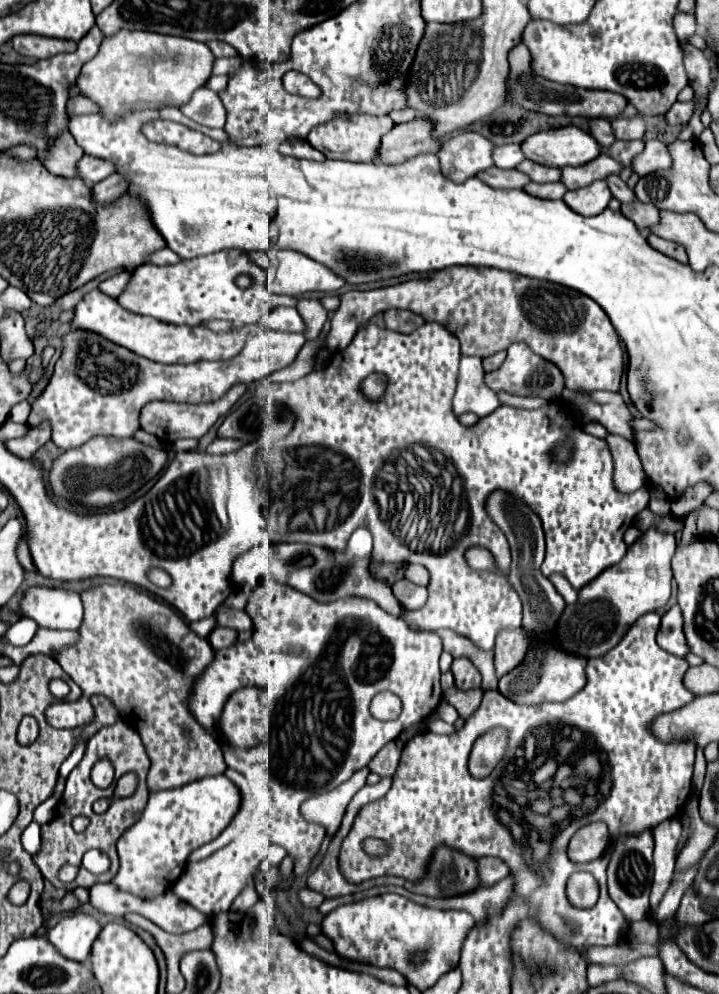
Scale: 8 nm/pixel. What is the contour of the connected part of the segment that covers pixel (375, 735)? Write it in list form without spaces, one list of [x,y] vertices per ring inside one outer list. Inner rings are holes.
[[[253,578],[250,591],[245,610],[255,624],[253,638],[245,644],[233,644],[227,650],[215,652],[213,664],[199,676],[193,688],[193,696],[189,700],[193,716],[213,734],[217,732],[217,724],[227,700],[239,688],[265,686],[269,694],[275,694],[275,712],[279,712],[279,716],[275,716],[273,720],[273,736],[269,742],[263,742],[255,748],[235,748],[223,742],[225,764],[241,772],[247,778],[247,783],[252,784],[249,786],[249,820],[231,844],[217,850],[205,860],[187,864],[185,872],[173,886],[173,892],[181,900],[187,900],[191,906],[203,912],[209,922],[219,912],[227,912],[231,908],[233,900],[247,888],[263,860],[268,859],[273,866],[278,866],[285,856],[293,856],[295,876],[301,876],[309,868],[309,862],[315,858],[325,838],[325,828],[321,824],[307,822],[303,818],[299,810],[301,804],[307,798],[327,790],[335,790],[339,784],[349,780],[359,768],[367,766],[369,760],[387,742],[395,740],[405,728],[429,717],[443,698],[440,684],[442,673],[439,667],[443,643],[438,634],[407,628],[401,618],[391,616],[385,610],[375,612],[375,608],[379,606],[371,600],[343,598],[337,602],[319,602],[271,578]],[[349,616],[353,617],[349,618],[349,622],[345,620],[345,626],[349,628],[337,628],[337,624]],[[385,690],[397,694],[403,702],[403,712],[397,720],[377,720],[369,712],[373,696]]]

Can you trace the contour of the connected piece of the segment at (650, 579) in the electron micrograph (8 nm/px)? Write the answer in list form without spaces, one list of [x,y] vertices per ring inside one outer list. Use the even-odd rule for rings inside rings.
[[[651,526],[627,550],[619,564],[601,572],[593,582],[579,590],[579,600],[567,606],[559,624],[559,642],[573,654],[587,658],[607,654],[625,636],[627,628],[645,612],[663,608],[671,596],[671,558],[675,554],[675,536]]]

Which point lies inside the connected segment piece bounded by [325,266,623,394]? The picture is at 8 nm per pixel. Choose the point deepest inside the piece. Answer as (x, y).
(488, 310)

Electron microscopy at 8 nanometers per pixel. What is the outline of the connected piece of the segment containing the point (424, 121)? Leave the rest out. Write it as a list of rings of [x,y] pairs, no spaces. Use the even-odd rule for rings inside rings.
[[[417,116],[405,124],[397,124],[383,136],[379,160],[385,164],[399,164],[425,152],[435,154],[441,148],[441,140],[433,136],[433,130],[433,120],[423,116]]]

